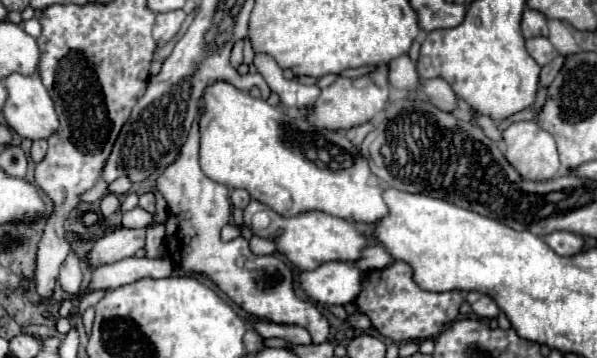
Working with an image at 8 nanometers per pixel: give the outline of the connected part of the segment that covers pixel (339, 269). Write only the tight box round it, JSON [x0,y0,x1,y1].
[301,262,363,306]

